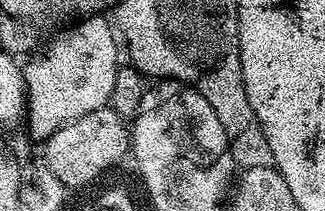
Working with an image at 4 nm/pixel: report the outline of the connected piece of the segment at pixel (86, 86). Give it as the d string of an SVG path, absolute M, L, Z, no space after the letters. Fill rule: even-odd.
M84 18L75 22L61 29L39 52L33 53L27 59L28 66L26 62L23 67L26 127L39 140L48 139L58 128L90 112L105 109L111 100L116 71L122 65L121 51L120 54L116 51L118 34L109 19L107 22L104 18Z

